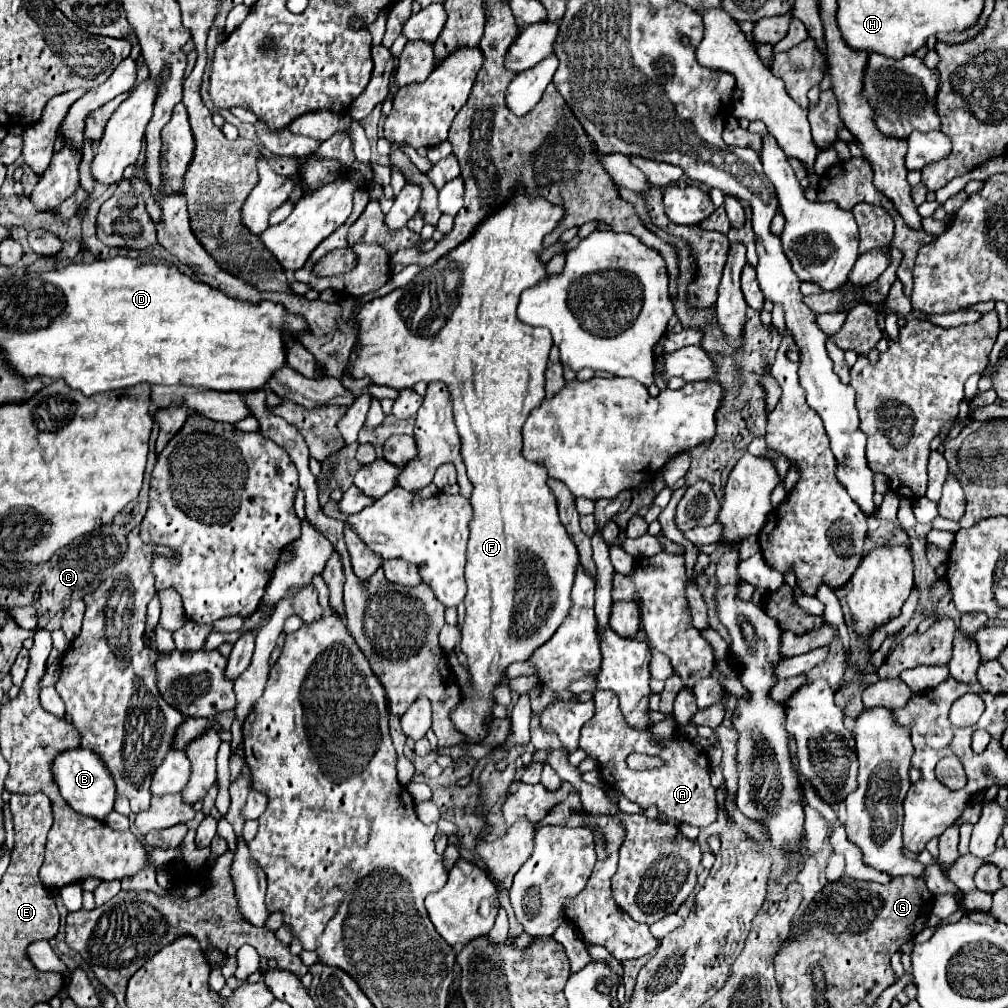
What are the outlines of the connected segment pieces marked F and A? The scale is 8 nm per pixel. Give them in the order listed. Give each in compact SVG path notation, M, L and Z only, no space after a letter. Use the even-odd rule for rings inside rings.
M517 182L513 196L491 212L473 234L441 257L434 265L422 269L414 283L428 285L439 273L456 267L463 270L461 285L457 288L457 310L449 312L409 312L403 298L409 294L407 286L389 292L387 296L373 298L359 312L359 356L349 364L355 378L369 376L375 384L385 384L395 390L413 388L417 382L443 382L451 394L453 420L461 436L461 458L467 468L467 476L473 482L471 506L473 520L469 524L471 536L467 546L467 596L465 596L465 624L463 628L445 624L439 633L439 644L447 653L458 645L467 654L467 672L473 682L473 690L463 690L463 706L457 706L451 714L453 724L467 736L465 744L479 742L487 732L487 720L493 716L493 686L505 682L505 668L511 662L527 660L539 646L543 646L563 624L571 612L571 588L575 582L579 554L573 540L567 536L557 514L557 500L547 484L547 468L541 462L529 462L523 456L521 426L533 408L545 398L545 368L549 350L553 346L551 332L547 328L533 328L517 318L517 304L523 290L537 286L549 278L545 262L539 260L539 252L545 250L543 238L563 220L565 208L551 204L545 198L531 198L525 194L525 186Z
M607 690L595 692L593 702L595 702L595 716L581 728L579 748L587 756L591 756L599 762L605 784L621 790L625 794L625 798L641 804L643 808L657 804L657 808L661 812L677 818L683 824L702 828L716 820L719 808L716 802L716 790L711 786L711 780L709 780L709 760L703 752L695 750L691 746L689 738L675 734L673 738L669 738L661 744L651 744L649 732L641 734L627 726L615 694L609 694ZM631 752L641 752L641 754L645 752L649 756L661 756L667 764L663 768L651 770L651 772L633 772L625 764L625 758Z

